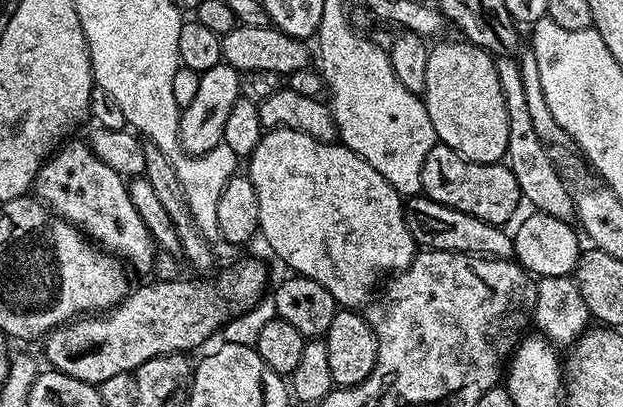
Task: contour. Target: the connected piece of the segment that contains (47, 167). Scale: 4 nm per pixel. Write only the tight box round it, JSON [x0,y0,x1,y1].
[33,140,157,273]

